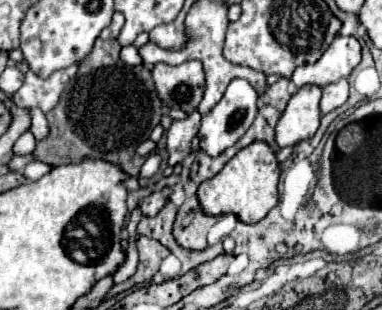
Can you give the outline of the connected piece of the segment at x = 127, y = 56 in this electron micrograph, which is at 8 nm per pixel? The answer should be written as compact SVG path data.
M124 46L122 52L120 52L120 58L122 58L128 66L138 66L138 64L142 62L142 58L140 58L136 46Z

